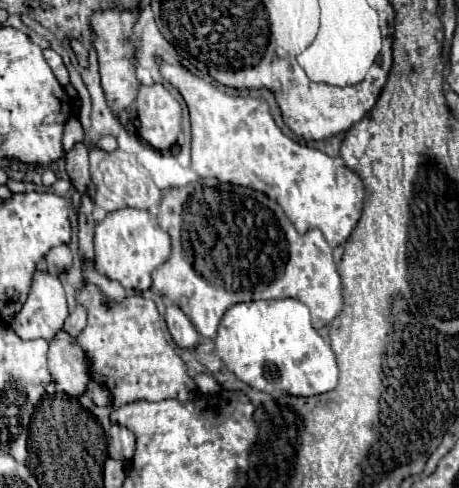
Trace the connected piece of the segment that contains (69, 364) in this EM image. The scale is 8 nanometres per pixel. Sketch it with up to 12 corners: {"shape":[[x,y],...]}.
{"shape":[[66,331],[50,343],[48,369],[58,391],[82,397],[90,365]]}

